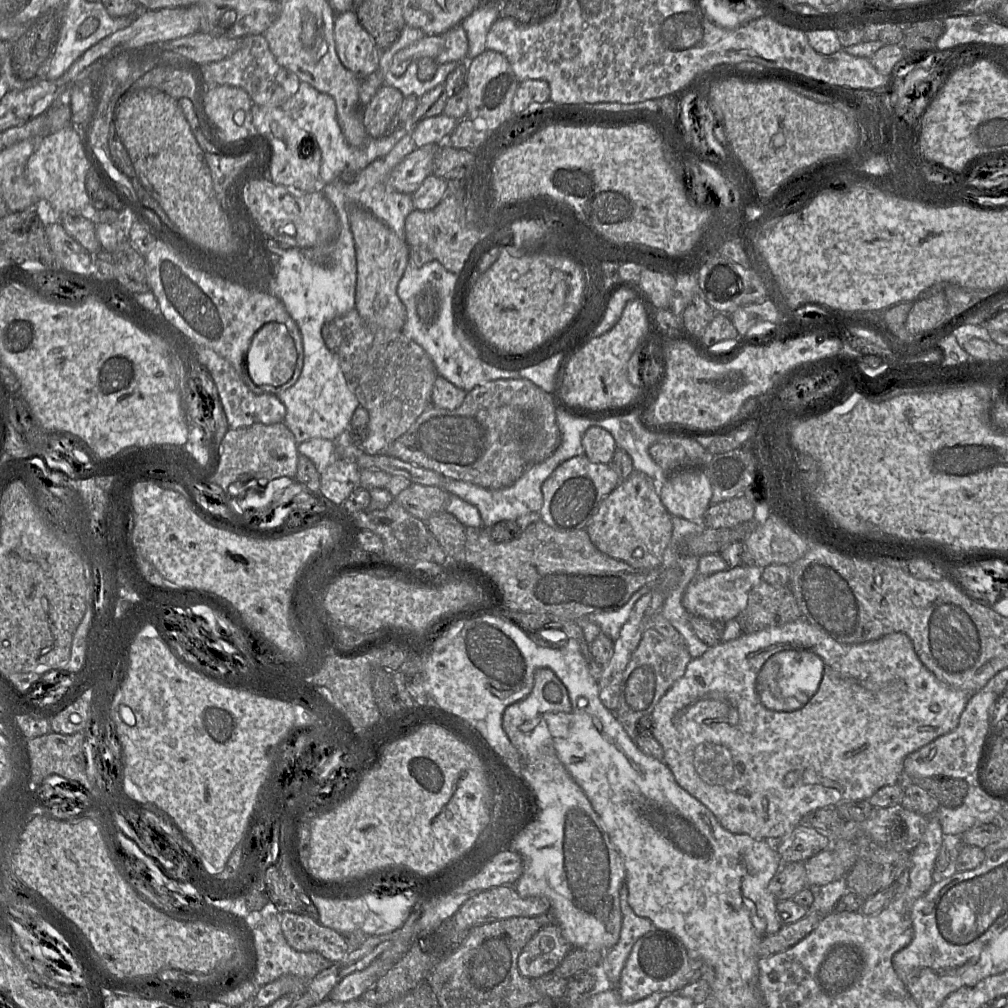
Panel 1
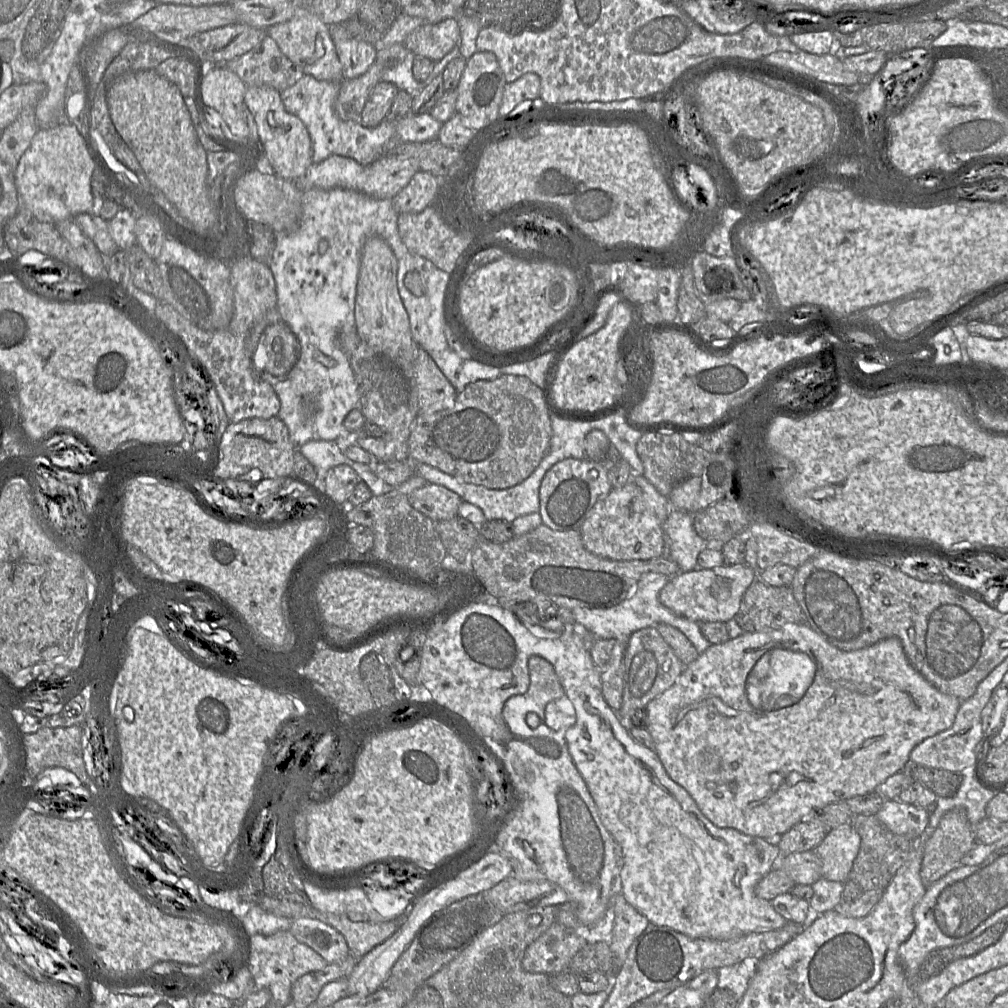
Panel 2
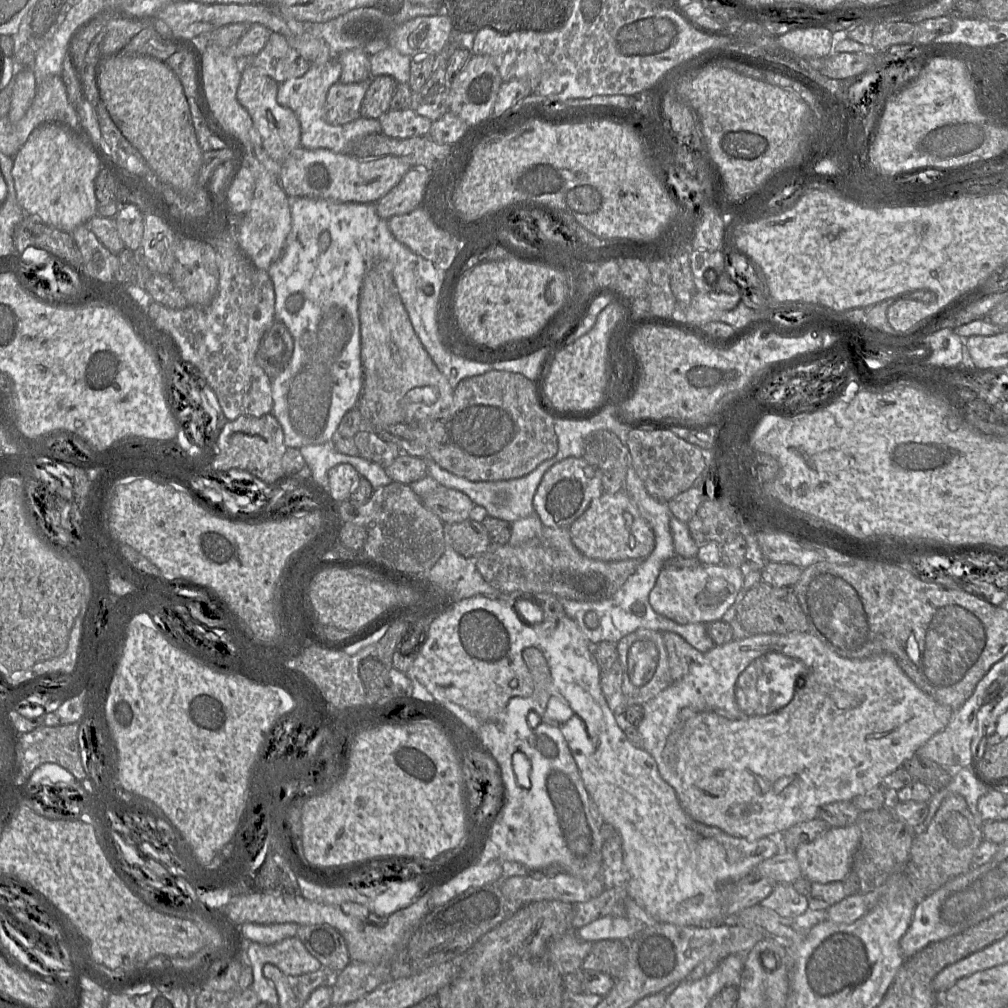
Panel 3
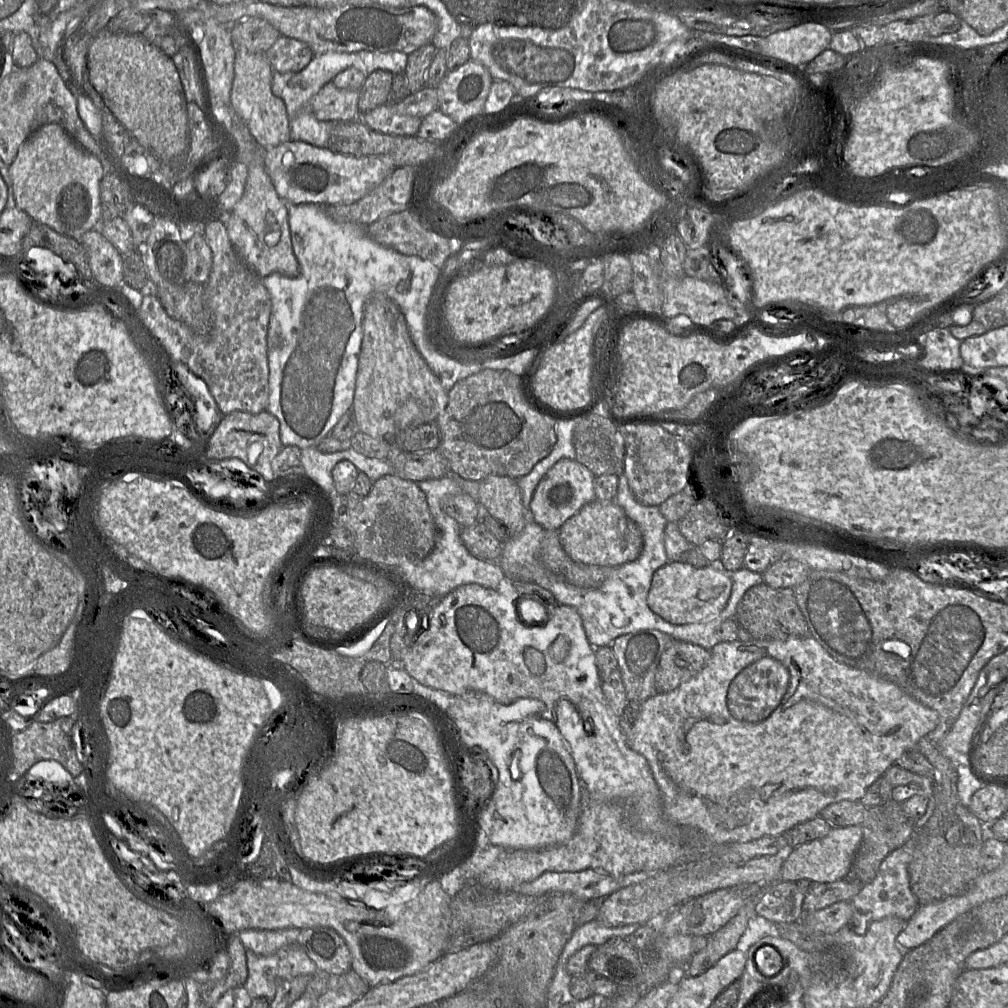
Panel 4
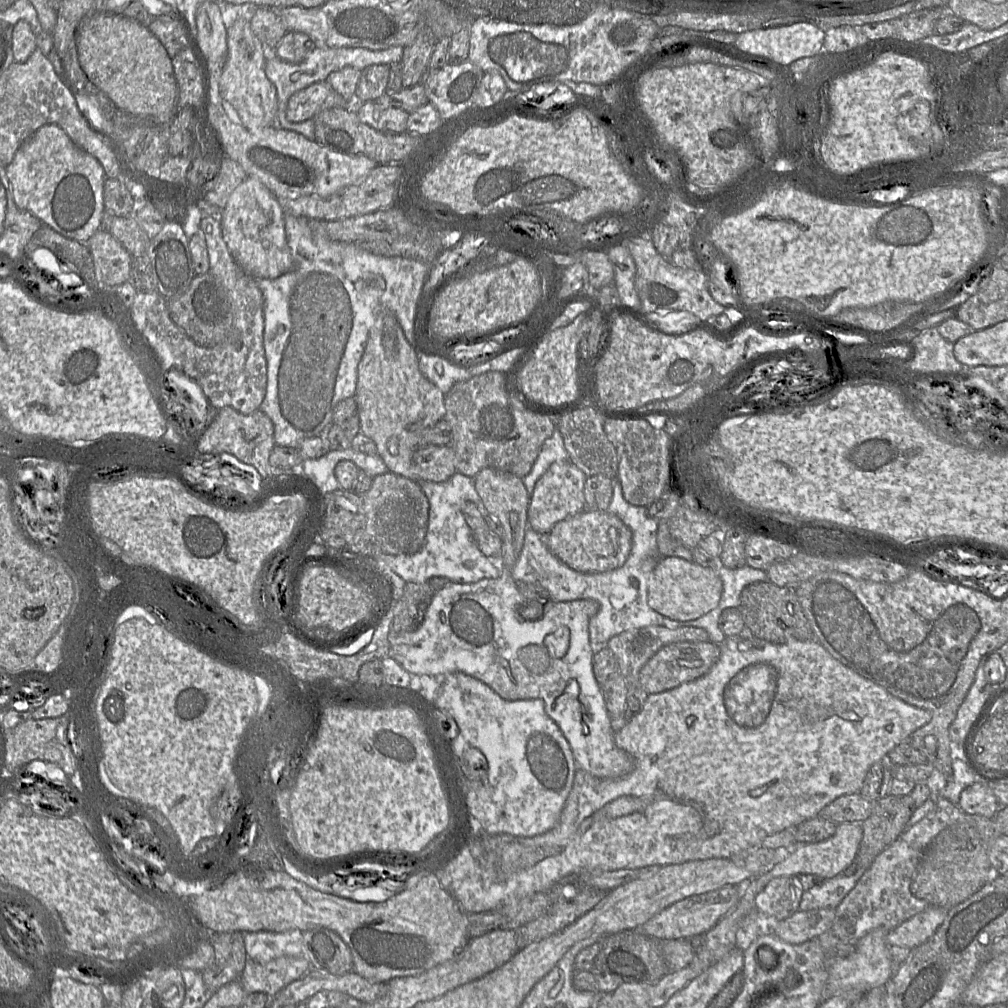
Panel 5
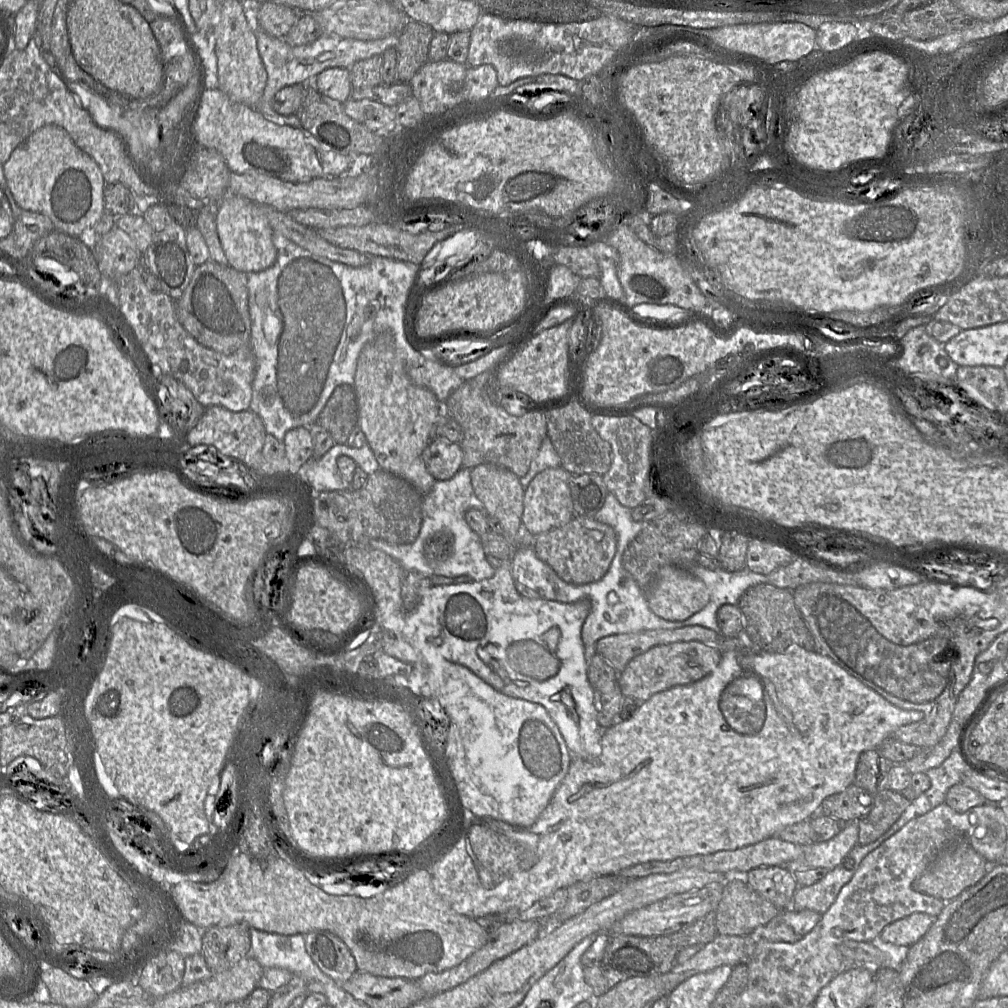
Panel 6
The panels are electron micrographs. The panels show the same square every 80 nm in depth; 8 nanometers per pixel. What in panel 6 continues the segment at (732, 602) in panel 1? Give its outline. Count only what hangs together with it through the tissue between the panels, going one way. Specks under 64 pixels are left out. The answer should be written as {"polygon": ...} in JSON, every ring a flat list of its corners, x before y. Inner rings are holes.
{"polygon":[[673,565,663,566,652,581,650,588,646,589,646,599,649,608,657,616,666,620,686,620,695,613,702,610,710,600,710,592,705,583,693,575,689,570,682,569]]}

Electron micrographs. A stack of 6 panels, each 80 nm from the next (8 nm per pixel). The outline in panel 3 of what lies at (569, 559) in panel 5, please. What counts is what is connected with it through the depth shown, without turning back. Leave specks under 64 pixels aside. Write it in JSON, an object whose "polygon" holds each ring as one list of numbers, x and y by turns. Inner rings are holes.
{"polygon":[[625,490,602,494,569,527,574,546,585,556,605,561,644,559,654,550,655,537]]}

